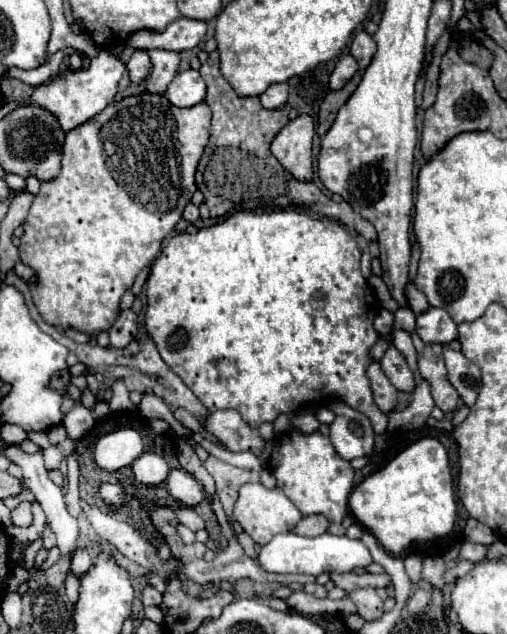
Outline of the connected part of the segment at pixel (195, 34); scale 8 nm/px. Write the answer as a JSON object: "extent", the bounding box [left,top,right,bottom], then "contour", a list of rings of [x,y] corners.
{"extent":[127,18,207,50],"contour":[[[179,18],[173,24],[169,24],[163,32],[149,32],[139,30],[129,36],[127,46],[137,50],[151,50],[151,48],[163,48],[163,50],[191,50],[203,42],[207,34],[207,24],[201,20],[191,18]]]}

